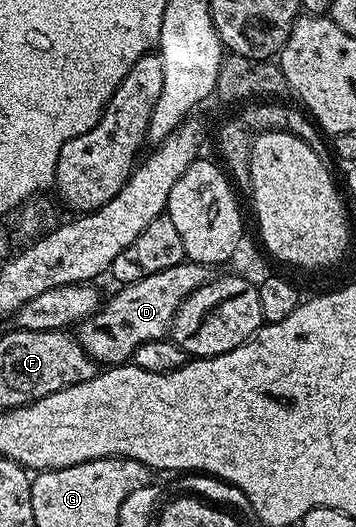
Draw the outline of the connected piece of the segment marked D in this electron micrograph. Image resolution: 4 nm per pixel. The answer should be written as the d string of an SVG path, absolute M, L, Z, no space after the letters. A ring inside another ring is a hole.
M184 262L169 266L169 270L160 270L150 278L141 278L141 282L122 285L108 304L106 301L89 319L78 325L79 345L96 365L128 363L134 357L137 346L164 339L172 331L181 302L185 302L193 290L205 286L212 278L212 265Z

